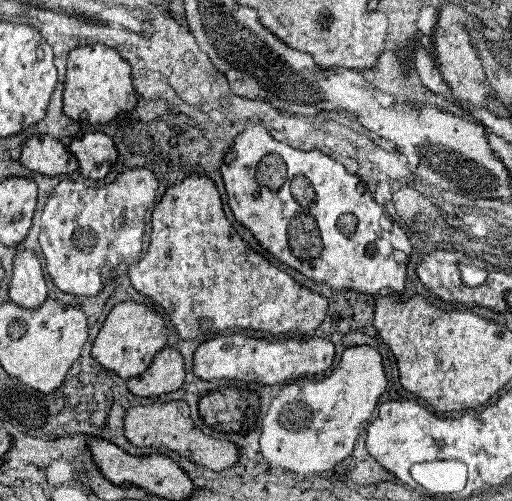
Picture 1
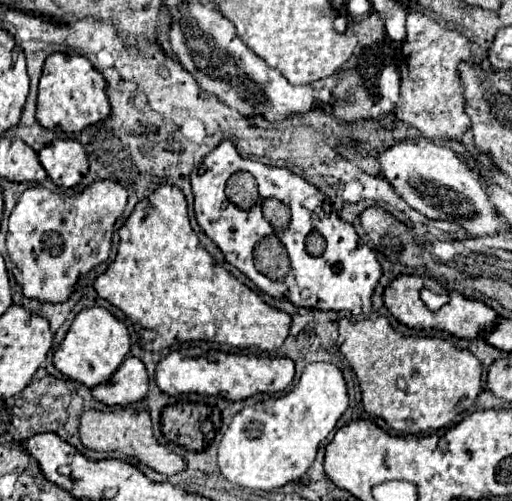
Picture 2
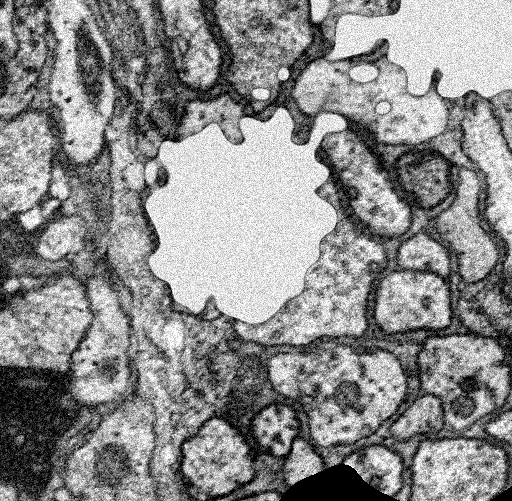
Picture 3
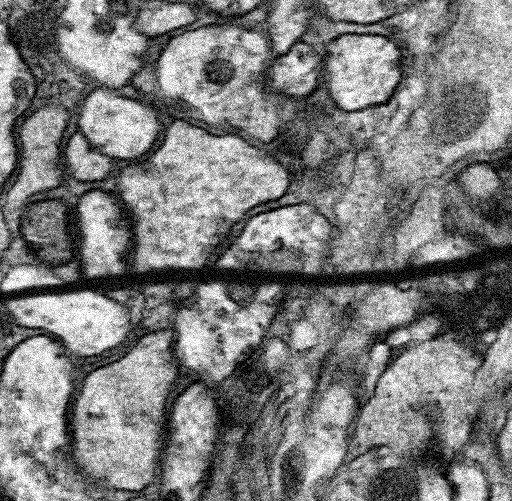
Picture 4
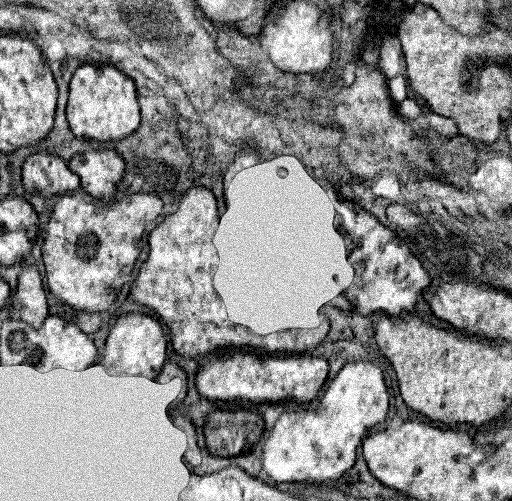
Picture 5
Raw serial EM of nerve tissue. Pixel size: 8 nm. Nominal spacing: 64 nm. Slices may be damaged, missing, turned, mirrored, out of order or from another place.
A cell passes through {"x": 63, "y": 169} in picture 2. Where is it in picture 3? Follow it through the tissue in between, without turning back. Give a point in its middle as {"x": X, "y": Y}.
{"x": 275, "y": 428}

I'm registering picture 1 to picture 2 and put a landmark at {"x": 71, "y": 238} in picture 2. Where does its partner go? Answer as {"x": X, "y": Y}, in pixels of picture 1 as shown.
{"x": 104, "y": 234}

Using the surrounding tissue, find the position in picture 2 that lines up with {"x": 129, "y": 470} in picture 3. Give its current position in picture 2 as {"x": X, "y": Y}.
{"x": 114, "y": 22}

